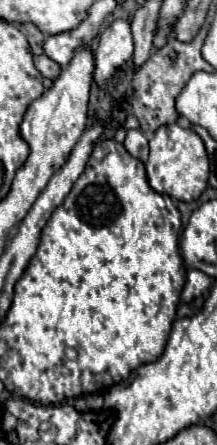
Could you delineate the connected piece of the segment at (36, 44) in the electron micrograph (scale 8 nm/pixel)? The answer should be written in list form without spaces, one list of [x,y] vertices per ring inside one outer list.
[[[26,22],[26,24],[22,24],[20,28],[22,28],[24,36],[28,38],[28,44],[30,44],[30,48],[32,48],[32,54],[34,54],[34,56],[40,56],[40,54],[42,54],[44,34],[42,34],[42,32],[32,24],[32,22]]]

